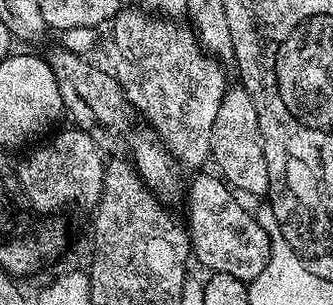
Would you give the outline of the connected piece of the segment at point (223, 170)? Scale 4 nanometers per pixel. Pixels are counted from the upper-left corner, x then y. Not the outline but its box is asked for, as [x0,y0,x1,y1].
[210,85,269,196]

